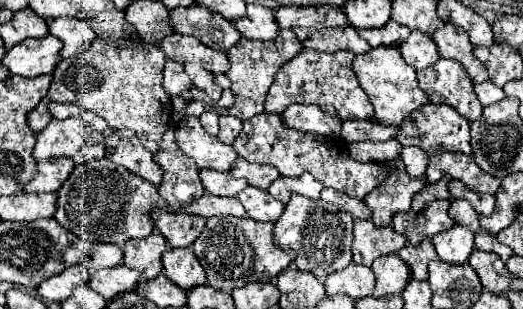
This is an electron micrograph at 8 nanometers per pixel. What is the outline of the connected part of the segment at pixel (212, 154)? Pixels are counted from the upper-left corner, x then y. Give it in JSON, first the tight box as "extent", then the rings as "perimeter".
{"extent":[176,116,238,172],"perimeter":[[[186,116],[178,122],[176,144],[186,156],[194,158],[200,168],[228,172],[238,158],[232,146],[222,144],[216,136],[206,134],[196,116]]]}

